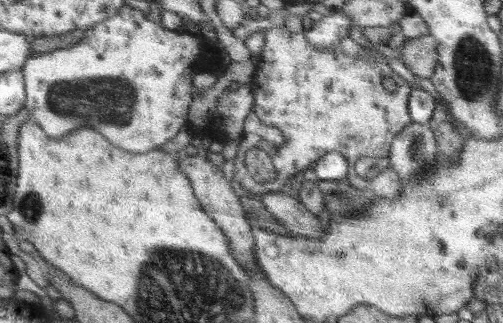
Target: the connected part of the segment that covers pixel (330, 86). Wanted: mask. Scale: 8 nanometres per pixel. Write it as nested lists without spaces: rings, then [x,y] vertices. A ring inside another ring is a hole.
[[[285,26],[269,28],[265,32],[265,46],[263,46],[261,60],[256,63],[255,82],[251,85],[253,94],[253,112],[257,114],[259,120],[267,126],[277,126],[281,129],[285,143],[280,148],[270,146],[264,139],[254,134],[244,134],[240,140],[239,151],[236,158],[233,159],[235,167],[233,179],[243,193],[258,197],[268,192],[281,191],[285,186],[287,178],[293,174],[305,170],[309,164],[319,160],[332,151],[339,152],[345,157],[349,164],[349,181],[355,190],[363,190],[365,194],[371,192],[371,196],[387,196],[387,198],[399,197],[403,190],[402,180],[395,172],[393,167],[380,172],[372,181],[364,180],[356,176],[353,171],[355,161],[361,156],[373,156],[377,158],[387,158],[393,140],[397,134],[411,124],[413,119],[410,117],[409,98],[415,87],[411,87],[401,76],[395,73],[387,63],[386,57],[379,52],[366,49],[369,55],[361,56],[359,59],[347,58],[343,52],[333,52],[333,48],[319,49],[313,47],[307,38],[303,38],[301,33],[289,32]],[[385,78],[392,78],[397,88],[390,92],[383,86]],[[257,148],[259,151],[265,151],[276,168],[277,176],[265,183],[256,182],[245,167],[244,156],[250,149]]]

